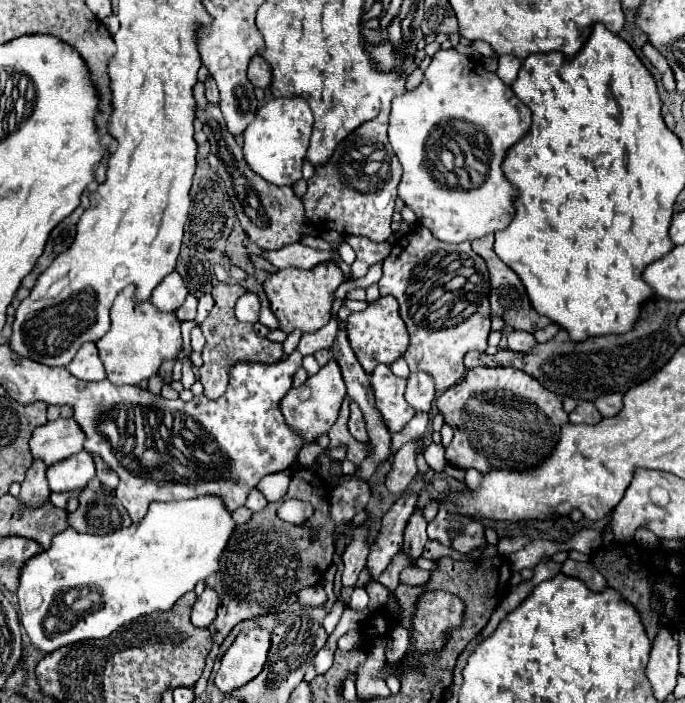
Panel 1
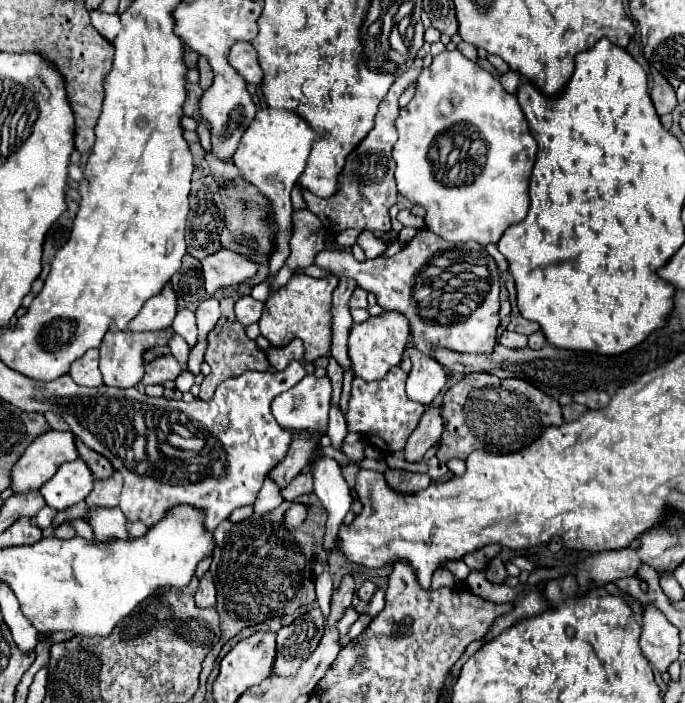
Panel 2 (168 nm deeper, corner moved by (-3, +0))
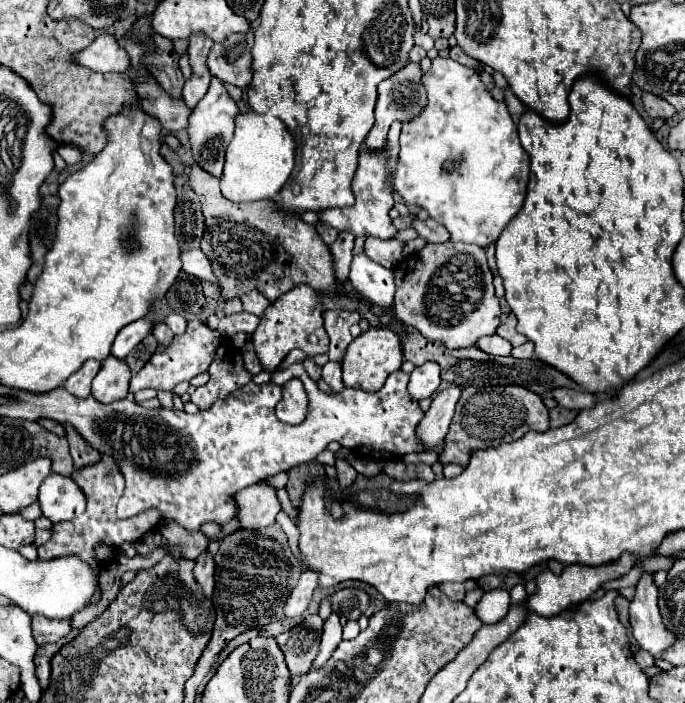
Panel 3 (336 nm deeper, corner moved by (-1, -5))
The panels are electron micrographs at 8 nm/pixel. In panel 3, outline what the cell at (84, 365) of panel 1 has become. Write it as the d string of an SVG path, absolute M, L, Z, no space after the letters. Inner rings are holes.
M86 360L84 366L80 370L76 370L74 374L70 374L64 382L64 388L78 396L78 398L88 398L90 396L90 384L94 380L94 376L100 370L100 362L98 360Z

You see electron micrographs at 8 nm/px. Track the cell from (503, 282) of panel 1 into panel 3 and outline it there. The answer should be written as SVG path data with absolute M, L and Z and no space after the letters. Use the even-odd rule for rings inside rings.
M512 312L508 314L506 322L496 330L496 334L498 334L498 336L502 336L502 338L506 338L512 346L520 346L520 344L524 344L524 342L526 342L526 336L524 336L524 334L520 334L520 332L516 330L516 316L514 316Z

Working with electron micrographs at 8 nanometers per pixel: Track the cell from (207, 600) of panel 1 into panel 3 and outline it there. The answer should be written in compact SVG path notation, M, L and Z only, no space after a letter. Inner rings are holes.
M208 550L202 552L202 554L196 558L194 576L196 576L198 584L200 584L202 590L204 590L204 596L212 596L212 590L214 590L214 570L216 570L214 558L210 556Z

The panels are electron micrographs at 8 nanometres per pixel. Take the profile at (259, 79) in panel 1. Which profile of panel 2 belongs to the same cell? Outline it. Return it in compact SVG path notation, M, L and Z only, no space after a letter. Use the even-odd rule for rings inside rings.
M236 43L230 51L230 65L240 71L240 75L254 85L260 85L264 71L258 63L258 55L250 43Z

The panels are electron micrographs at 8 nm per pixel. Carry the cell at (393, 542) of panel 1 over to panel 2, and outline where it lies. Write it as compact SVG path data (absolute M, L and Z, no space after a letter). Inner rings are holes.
M386 469L384 471L388 485L396 491L396 493L406 493L406 495L414 495L416 491L422 491L430 485L430 477L426 473L410 473L410 471L402 471L402 469Z

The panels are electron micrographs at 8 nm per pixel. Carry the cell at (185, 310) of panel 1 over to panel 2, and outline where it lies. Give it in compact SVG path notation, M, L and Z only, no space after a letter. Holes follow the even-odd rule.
M180 309L176 313L176 319L172 323L172 329L178 335L182 335L190 347L196 345L196 341L198 341L198 329L196 329L195 313L190 311L190 309Z

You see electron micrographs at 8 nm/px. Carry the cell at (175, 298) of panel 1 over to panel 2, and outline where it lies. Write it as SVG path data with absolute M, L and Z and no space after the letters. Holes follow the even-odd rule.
M166 285L160 295L154 295L154 299L146 301L146 307L130 321L128 329L132 331L156 331L162 327L170 327L174 321L174 315L178 311L176 305L176 293L172 285Z

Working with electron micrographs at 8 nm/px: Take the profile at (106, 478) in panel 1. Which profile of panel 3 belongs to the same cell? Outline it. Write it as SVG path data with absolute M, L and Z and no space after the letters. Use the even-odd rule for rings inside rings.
M66 424L64 428L66 428L66 438L70 442L70 454L74 458L74 468L82 468L82 466L88 466L100 460L100 452L96 452L90 444L86 444L86 440L74 428L70 428L70 424Z

